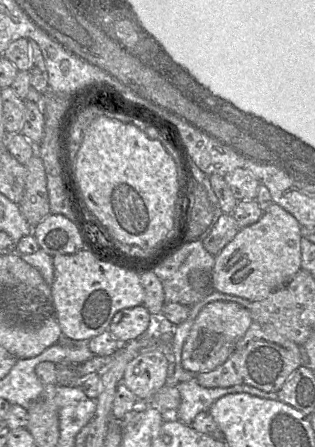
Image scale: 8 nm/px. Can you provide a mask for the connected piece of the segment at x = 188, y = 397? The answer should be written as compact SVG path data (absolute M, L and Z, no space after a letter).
M196 377L189 381L180 382L176 387L181 396L181 403L176 411L177 419L188 425L191 425L198 413L208 411L214 402L227 394L248 393L260 398L278 400L277 393L265 392L246 384L226 388L205 388L199 385Z

